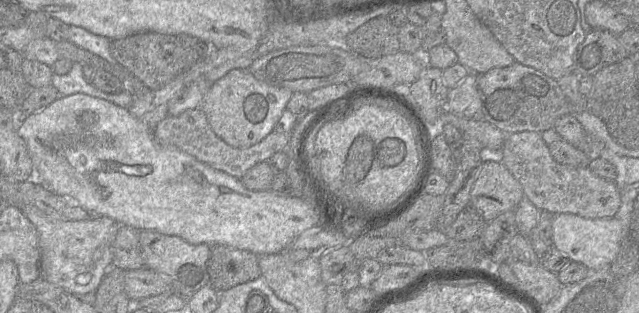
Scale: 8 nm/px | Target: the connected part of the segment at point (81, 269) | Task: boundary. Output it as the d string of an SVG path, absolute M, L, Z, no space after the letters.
M35 207L20 210L38 232L41 278L75 296L94 292L113 266L113 243L121 225L104 216L92 216L82 221L63 221L47 216Z

